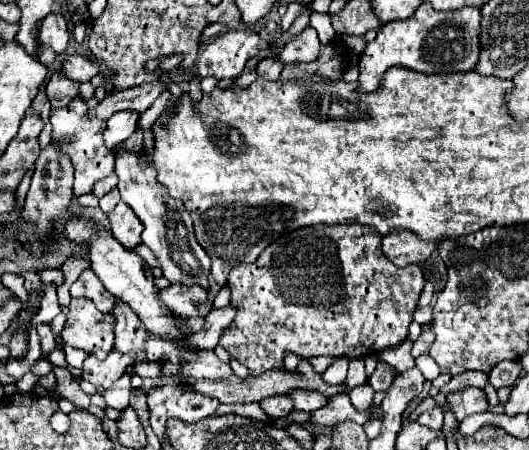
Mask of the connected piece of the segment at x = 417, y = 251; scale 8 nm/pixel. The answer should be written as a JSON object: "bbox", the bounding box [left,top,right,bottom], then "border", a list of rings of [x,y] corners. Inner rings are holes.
{"bbox":[383,230,437,266],"border":[[[391,230],[383,236],[383,254],[397,266],[417,264],[431,256],[437,242],[423,242],[411,230]]]}

